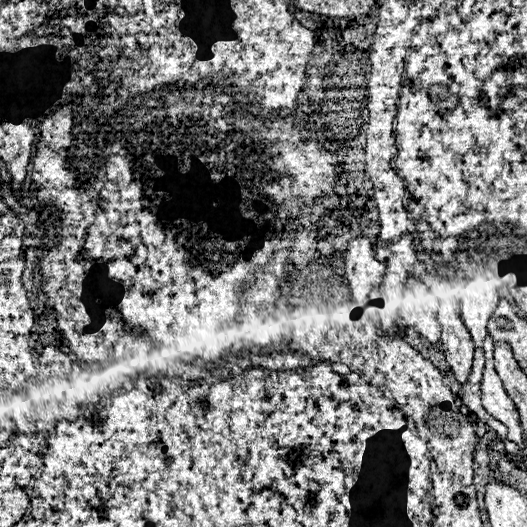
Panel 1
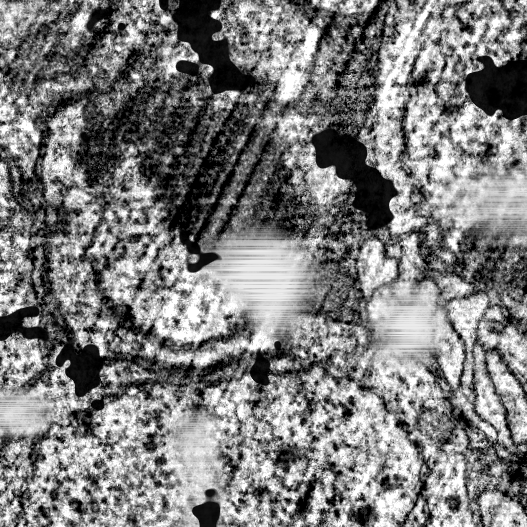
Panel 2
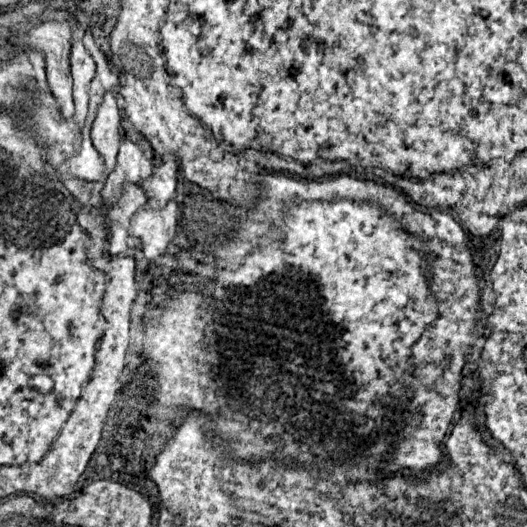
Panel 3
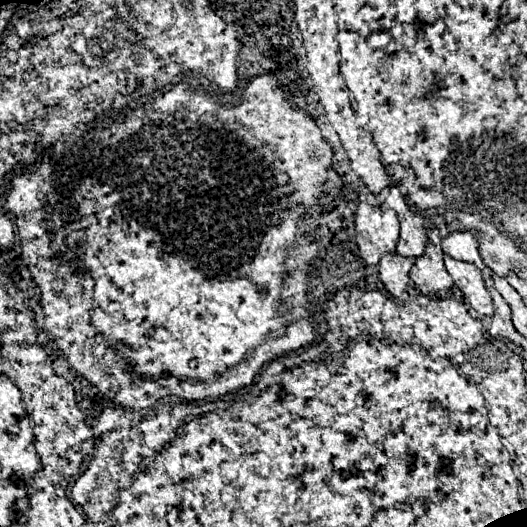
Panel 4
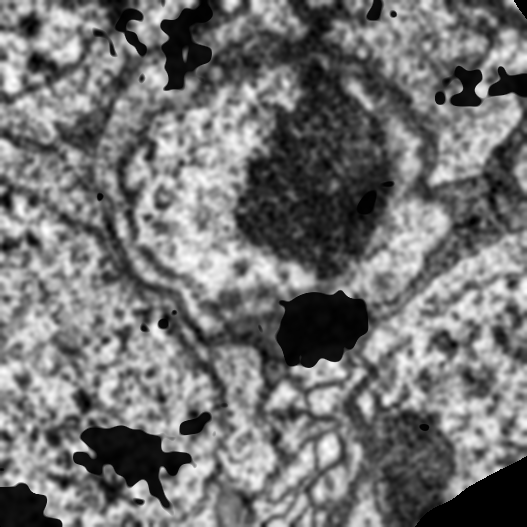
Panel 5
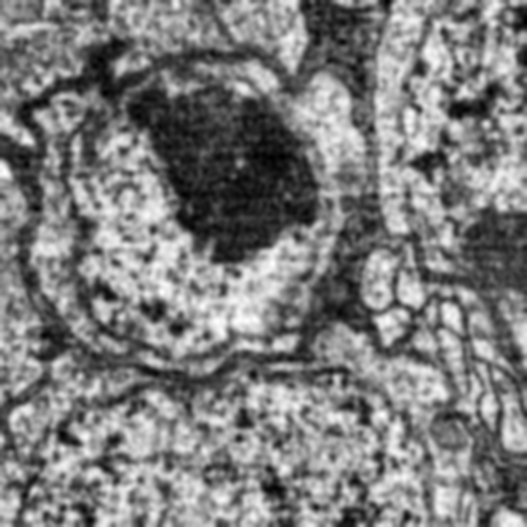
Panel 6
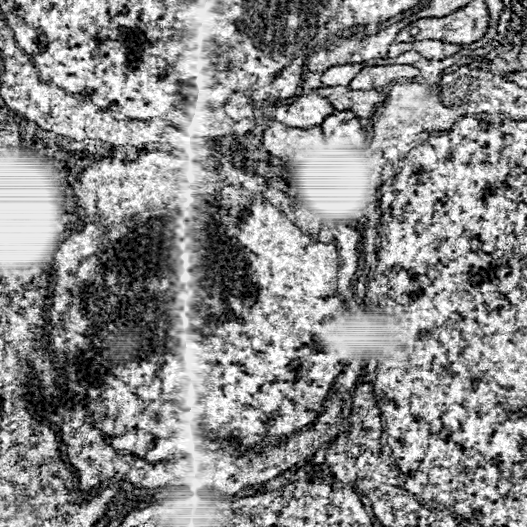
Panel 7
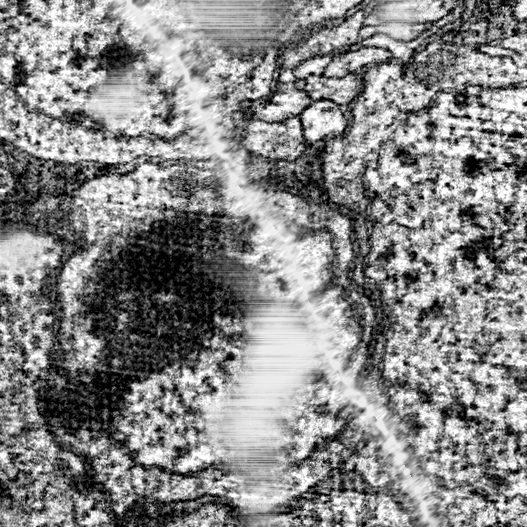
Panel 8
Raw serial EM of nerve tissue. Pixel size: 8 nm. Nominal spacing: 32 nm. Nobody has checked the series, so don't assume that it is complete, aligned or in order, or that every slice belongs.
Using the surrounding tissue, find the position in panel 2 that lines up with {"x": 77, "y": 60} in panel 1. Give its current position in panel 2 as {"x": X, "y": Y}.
{"x": 86, "y": 57}

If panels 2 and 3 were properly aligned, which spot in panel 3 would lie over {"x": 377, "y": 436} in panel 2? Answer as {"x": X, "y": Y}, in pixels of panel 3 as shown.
{"x": 198, "y": 68}

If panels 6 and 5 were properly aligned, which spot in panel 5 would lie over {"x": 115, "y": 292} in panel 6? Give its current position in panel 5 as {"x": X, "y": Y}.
{"x": 155, "y": 158}

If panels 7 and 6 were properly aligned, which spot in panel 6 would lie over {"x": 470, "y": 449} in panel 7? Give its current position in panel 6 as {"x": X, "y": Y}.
{"x": 96, "y": 491}

